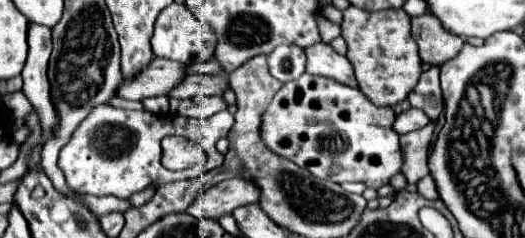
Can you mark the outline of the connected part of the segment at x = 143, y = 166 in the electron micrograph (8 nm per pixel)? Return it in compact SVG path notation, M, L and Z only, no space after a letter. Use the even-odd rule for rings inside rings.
M110 105L94 107L88 117L74 129L70 141L62 147L58 165L66 177L66 185L78 193L92 193L96 197L114 195L120 199L128 199L130 195L144 191L148 187L158 189L160 185L192 179L210 169L222 165L222 155L216 149L218 139L226 137L234 125L234 117L230 111L220 111L206 121L190 119L182 115L154 115L150 111L128 111L116 109ZM166 135L182 135L202 147L208 155L204 165L190 167L186 171L168 171L162 167L162 147L160 141Z

